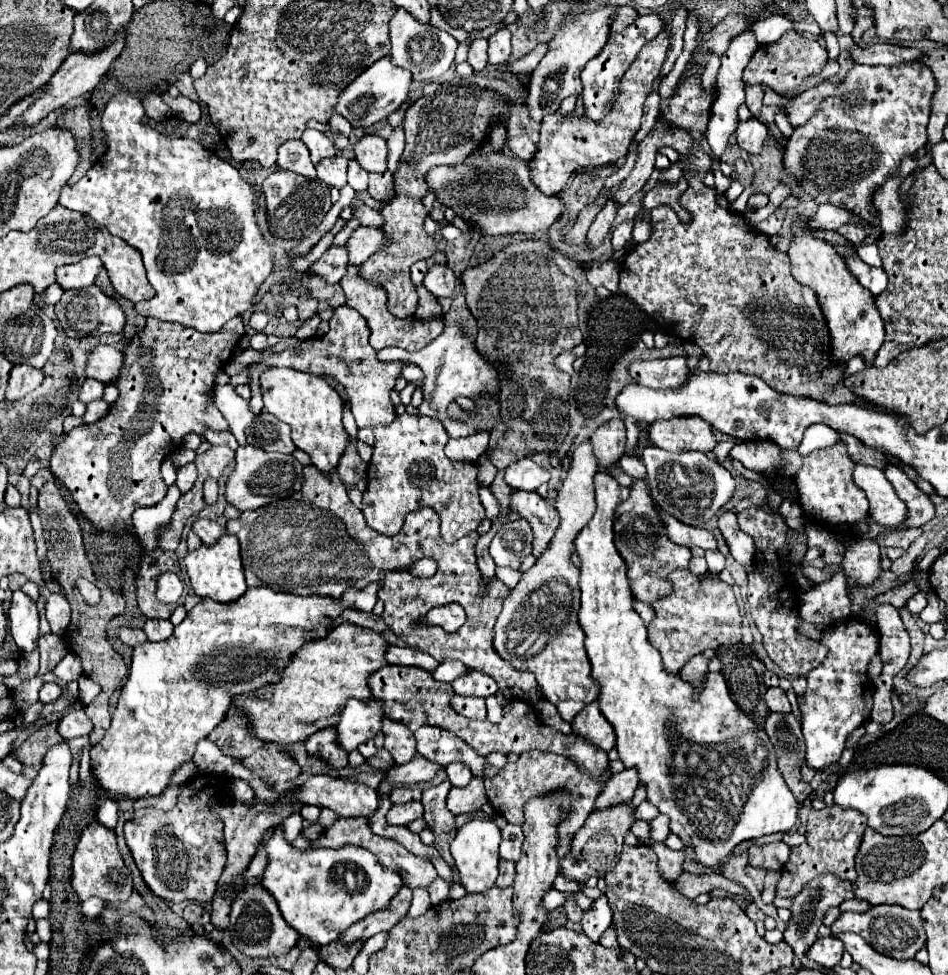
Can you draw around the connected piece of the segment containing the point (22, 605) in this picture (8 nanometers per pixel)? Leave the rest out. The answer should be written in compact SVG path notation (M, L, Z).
M15 590L13 598L11 598L9 630L11 630L11 636L21 650L33 652L37 648L37 638L39 638L37 606L21 590Z

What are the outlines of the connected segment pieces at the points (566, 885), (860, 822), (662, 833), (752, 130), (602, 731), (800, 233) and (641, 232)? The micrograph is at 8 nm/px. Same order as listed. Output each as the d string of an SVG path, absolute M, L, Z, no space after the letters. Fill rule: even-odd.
M559 874L559 876L555 878L555 884L553 884L553 888L555 888L555 890L559 890L559 892L577 892L577 890L581 890L579 882L575 882L575 880L569 880L569 878L565 878L563 874Z
M837 804L825 806L823 810L811 810L805 832L807 842L791 848L791 858L781 868L781 878L777 882L777 896L779 898L797 896L803 890L805 882L811 882L813 878L817 878L817 874L837 874L837 878L855 882L857 880L855 854L859 850L865 828L867 828L865 816L855 810L845 810Z
M659 814L655 820L651 820L651 836L655 842L665 842L669 836L669 818Z
M757 118L739 122L737 126L737 144L749 154L757 154L767 138L767 126Z
M599 700L591 702L589 706L585 706L585 710L581 710L581 714L577 714L577 718L573 720L573 732L591 740L595 746L607 752L615 748L617 742L617 736L613 734L613 726L609 726L609 720L601 714Z
M803 214L793 216L791 220L791 246L789 246L789 258L791 258L791 274L797 282L805 286L813 286L817 292L819 304L823 308L823 314L827 318L827 326L831 332L831 346L833 346L833 358L839 362L845 362L853 356L865 356L869 364L873 364L873 358L877 350L883 344L883 318L875 306L873 294L865 290L853 274L849 274L849 268L845 266L845 258L837 254L837 248L833 242L817 238L817 228L811 228L809 218Z
M645 210L643 220L641 220L641 222L635 222L635 228L633 228L633 240L635 240L635 242L645 242L649 236L651 236L651 226L649 226L649 210Z

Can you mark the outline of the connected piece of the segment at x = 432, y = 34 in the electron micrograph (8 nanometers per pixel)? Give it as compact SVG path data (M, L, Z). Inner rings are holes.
M395 10L391 22L391 58L393 64L407 68L413 74L413 80L435 80L441 74L445 74L455 58L455 50L459 42L445 30L433 28L431 24L425 26L423 22L417 22L407 10Z

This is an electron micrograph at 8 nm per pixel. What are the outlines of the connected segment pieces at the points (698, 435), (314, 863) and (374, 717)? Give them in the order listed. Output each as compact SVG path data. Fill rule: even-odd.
M669 418L653 422L649 424L649 438L655 446L671 452L697 450L707 454L717 446L711 426L703 418Z
M275 826L273 836L261 846L267 850L269 860L267 870L261 876L261 886L277 900L285 922L317 946L337 940L351 924L385 908L403 886L397 872L381 866L377 858L361 846L299 850L285 840L281 826ZM289 874L293 876L291 882Z
M371 696L369 700L357 700L357 698L347 700L347 706L337 724L339 744L347 752L355 750L361 742L371 740L381 730L383 718L385 714L379 698Z

